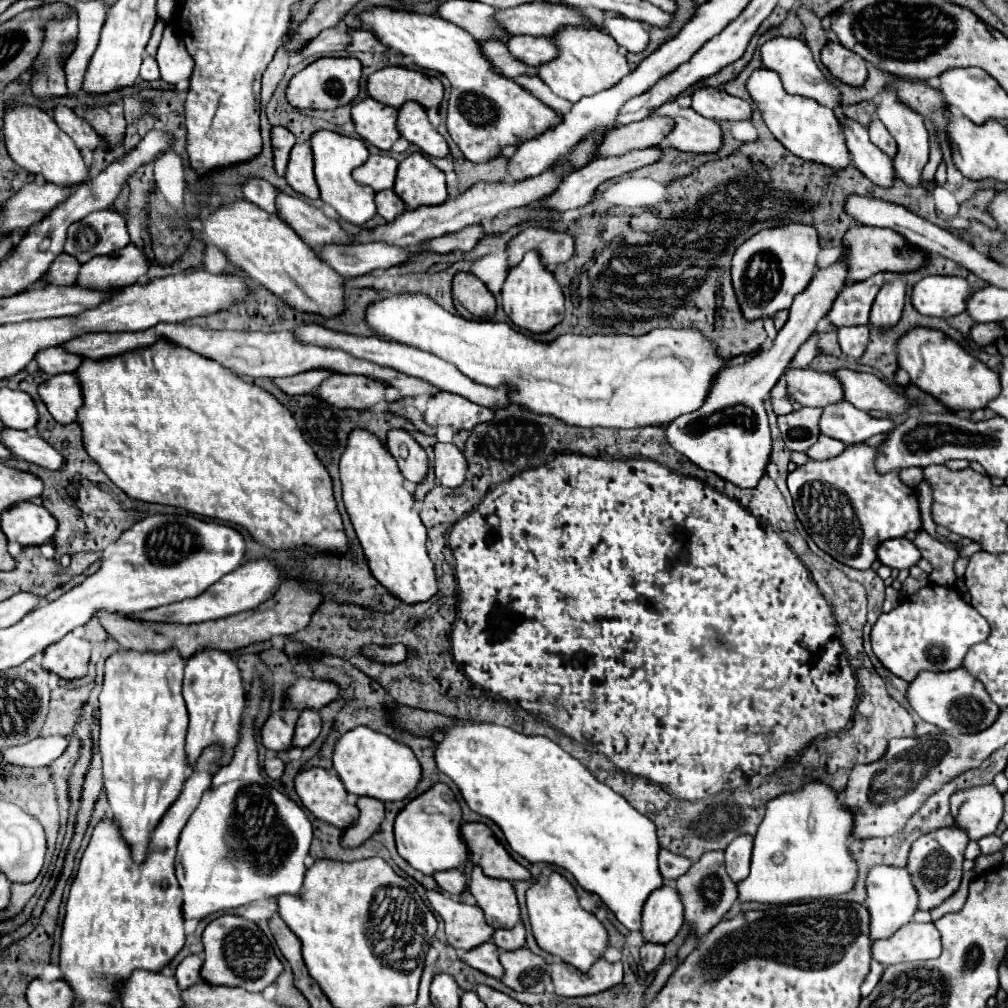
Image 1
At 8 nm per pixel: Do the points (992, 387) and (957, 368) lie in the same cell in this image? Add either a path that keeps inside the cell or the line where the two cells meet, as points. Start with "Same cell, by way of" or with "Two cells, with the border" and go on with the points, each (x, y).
Same cell, by way of (979, 392)

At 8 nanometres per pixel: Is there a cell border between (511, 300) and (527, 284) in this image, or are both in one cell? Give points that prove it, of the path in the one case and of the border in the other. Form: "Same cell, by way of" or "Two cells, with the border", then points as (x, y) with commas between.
Same cell, by way of (521, 290)

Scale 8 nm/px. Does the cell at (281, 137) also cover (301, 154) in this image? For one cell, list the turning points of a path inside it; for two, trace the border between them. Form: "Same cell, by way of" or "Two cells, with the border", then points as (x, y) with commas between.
Two cells, with the border (284, 177), (286, 166), (288, 165), (288, 160), (290, 157), (290, 152), (292, 151), (292, 148), (297, 144), (298, 140)

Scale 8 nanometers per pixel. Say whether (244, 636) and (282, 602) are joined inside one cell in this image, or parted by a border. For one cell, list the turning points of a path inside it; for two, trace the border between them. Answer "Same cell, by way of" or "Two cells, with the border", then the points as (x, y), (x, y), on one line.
Same cell, by way of (283, 628)

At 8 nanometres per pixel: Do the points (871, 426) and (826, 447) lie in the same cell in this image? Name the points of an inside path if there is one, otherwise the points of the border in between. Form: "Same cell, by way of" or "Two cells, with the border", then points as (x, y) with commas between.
Two cells, with the border (821, 435), (829, 436), (830, 438), (835, 438), (836, 440), (841, 440), (842, 442), (845, 442), (847, 445)

